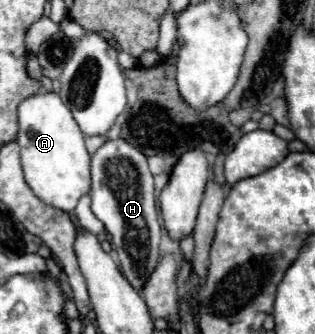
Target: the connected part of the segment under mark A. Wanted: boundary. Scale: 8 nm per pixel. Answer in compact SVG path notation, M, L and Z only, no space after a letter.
M38 93L28 99L24 99L18 105L18 137L20 155L22 155L22 169L28 187L44 201L46 205L52 205L60 211L72 213L80 197L90 193L90 155L84 145L84 133L80 131L78 123L74 121L70 109L62 103L62 99L56 93Z

